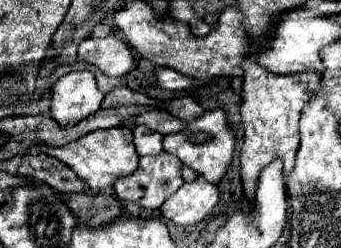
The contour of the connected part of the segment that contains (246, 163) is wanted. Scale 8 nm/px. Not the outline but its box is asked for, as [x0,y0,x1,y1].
[241,55,319,199]

